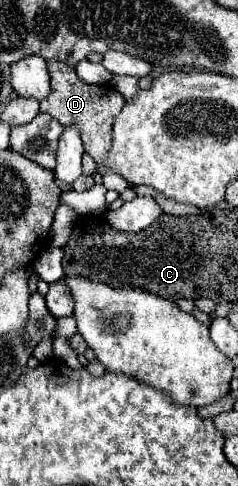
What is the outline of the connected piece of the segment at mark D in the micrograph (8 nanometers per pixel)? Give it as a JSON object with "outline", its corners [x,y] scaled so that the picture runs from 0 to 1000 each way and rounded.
{"outline":[[[206,123],[197,128],[197,144],[214,152],[214,189],[206,189],[197,202],[172,206],[172,230],[214,235],[265,259],[324,259],[332,272],[340,272],[340,288],[349,288],[357,313],[408,333],[416,358],[433,362],[433,383],[450,391],[517,395],[525,387],[542,387],[525,366],[508,358],[492,358],[483,350],[450,350],[433,342],[433,333],[441,333],[441,325],[458,317],[458,305],[466,305],[466,263],[475,263],[475,251],[483,251],[492,235],[525,218],[517,198],[475,181],[475,173],[366,173],[366,169],[349,169],[324,156],[315,136],[290,136],[273,128]]]}

